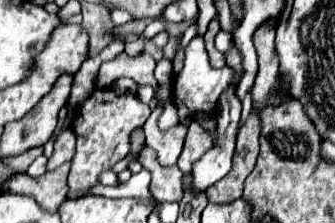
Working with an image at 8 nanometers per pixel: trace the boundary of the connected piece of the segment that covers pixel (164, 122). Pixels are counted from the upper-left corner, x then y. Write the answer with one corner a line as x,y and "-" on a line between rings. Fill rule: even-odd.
172,102
167,103
159,117
158,125
160,129
166,131
178,123
179,121
175,105

